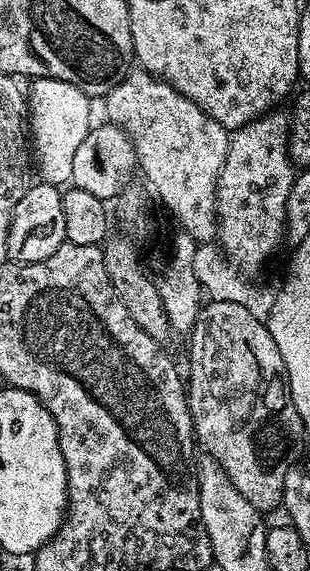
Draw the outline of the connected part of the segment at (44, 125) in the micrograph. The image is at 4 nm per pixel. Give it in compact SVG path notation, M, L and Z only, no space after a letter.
M38 78L28 88L29 135L32 137L32 152L36 157L36 172L47 184L66 186L71 183L72 160L80 142L90 132L91 97L85 96L76 86L63 80Z

